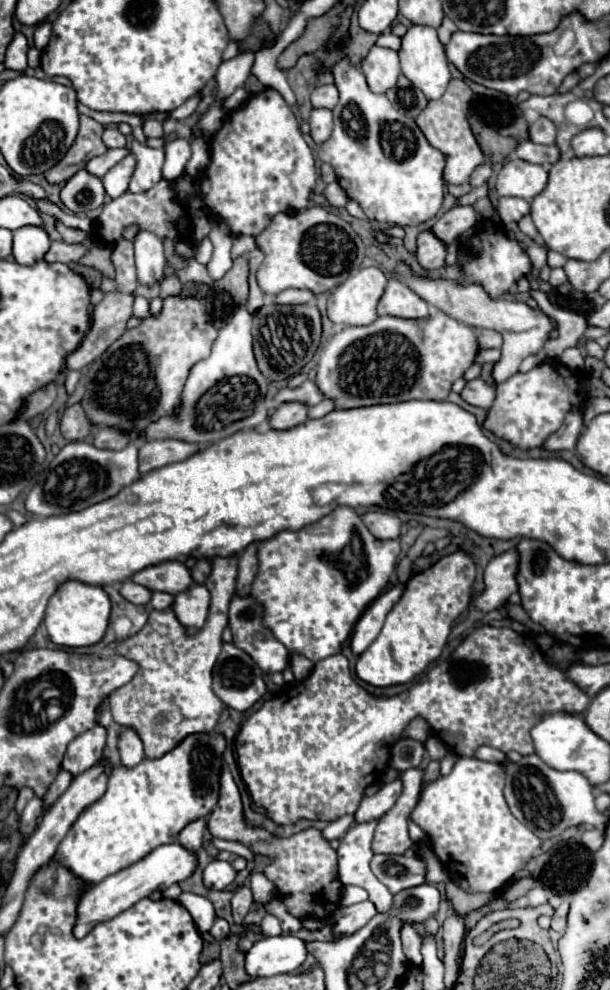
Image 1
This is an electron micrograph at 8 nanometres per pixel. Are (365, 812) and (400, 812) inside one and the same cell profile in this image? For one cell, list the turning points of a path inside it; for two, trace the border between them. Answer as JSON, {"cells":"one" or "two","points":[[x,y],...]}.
{"cells":"two","points":[[379,819],[394,806],[402,793],[403,776],[401,774]]}

